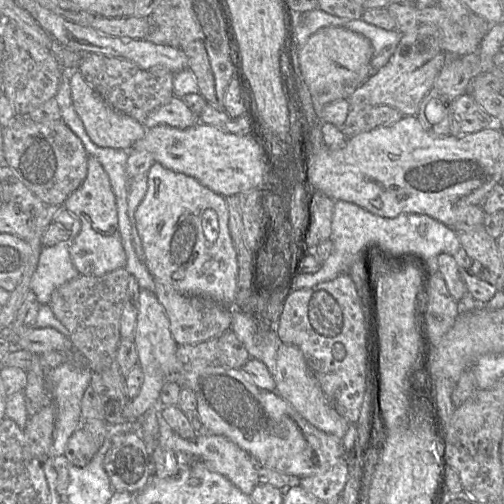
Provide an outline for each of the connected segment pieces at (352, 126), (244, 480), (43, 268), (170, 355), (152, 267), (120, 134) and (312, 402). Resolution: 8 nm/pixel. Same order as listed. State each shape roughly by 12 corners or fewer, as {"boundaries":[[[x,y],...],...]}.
{"boundaries":[[[386,105],[350,108],[341,130],[351,138],[390,127],[404,115]],[[158,414],[160,447],[203,463],[251,495],[258,461],[214,434],[184,439]],[[69,241],[43,247],[29,290],[40,305],[79,275]],[[140,289],[133,342],[144,380],[123,407],[136,421],[160,406],[184,364],[163,306]],[[157,162],[134,217],[155,283],[232,307],[225,198]],[[71,75],[74,109],[97,146],[130,150],[147,129]],[[295,346],[276,353],[275,391],[340,439],[350,423],[324,395]]]}

